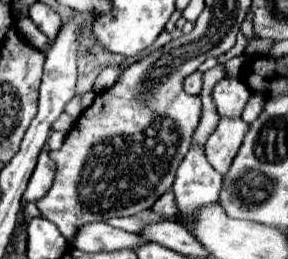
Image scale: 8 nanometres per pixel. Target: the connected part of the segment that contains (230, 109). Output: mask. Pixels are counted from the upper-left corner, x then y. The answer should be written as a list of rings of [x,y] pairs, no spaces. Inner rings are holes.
[[[224,78],[212,88],[212,100],[222,118],[240,118],[250,98],[250,88],[238,78]]]

